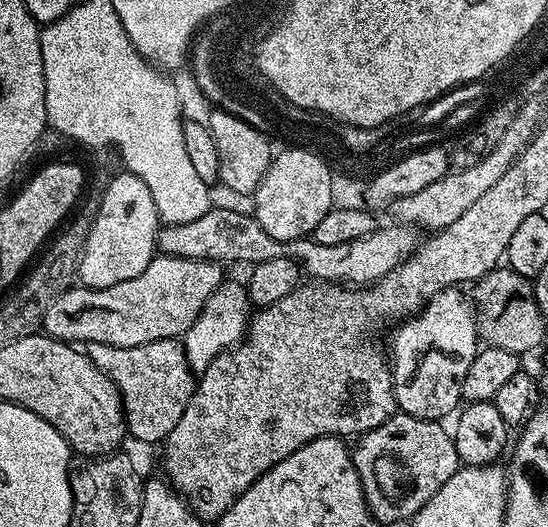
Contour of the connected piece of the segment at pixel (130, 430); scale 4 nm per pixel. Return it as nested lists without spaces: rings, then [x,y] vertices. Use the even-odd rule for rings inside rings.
[[[163,339],[133,347],[89,343],[86,354],[102,373],[106,373],[106,377],[110,377],[110,381],[114,381],[124,403],[127,434],[140,443],[163,444],[174,425],[182,421],[182,413],[186,413],[186,405],[197,384],[192,367],[186,361],[183,342]]]

